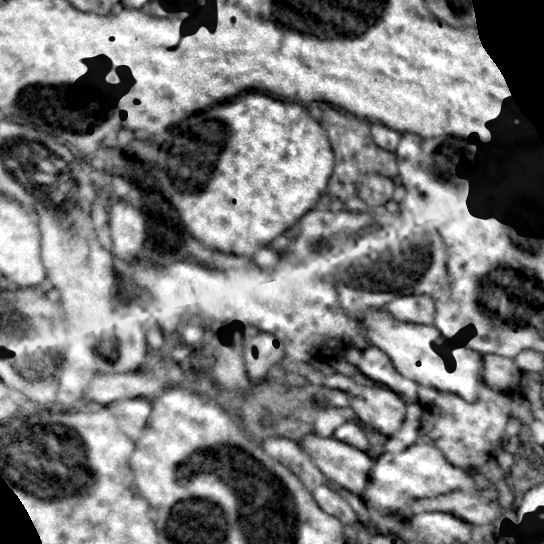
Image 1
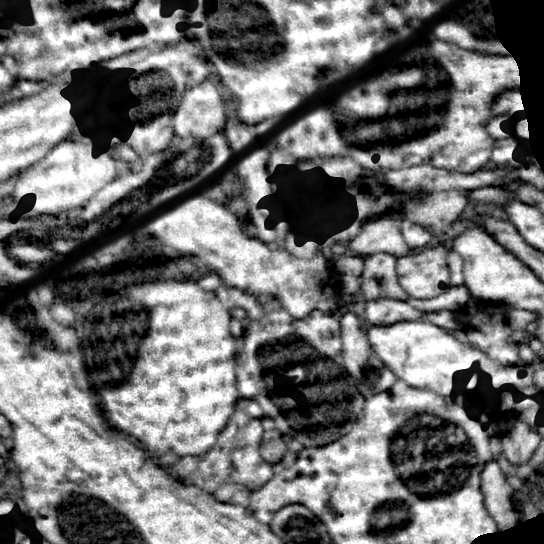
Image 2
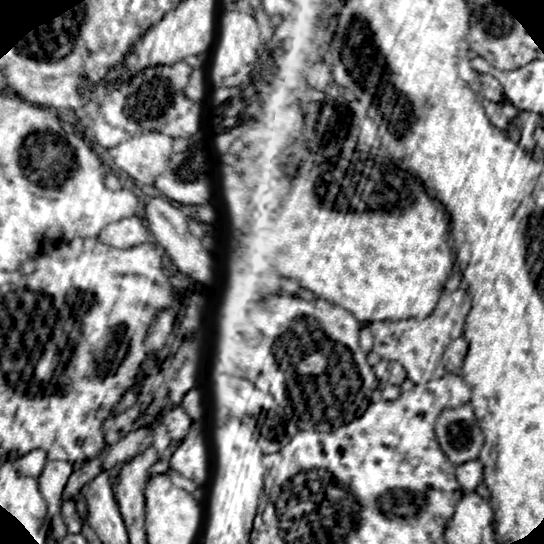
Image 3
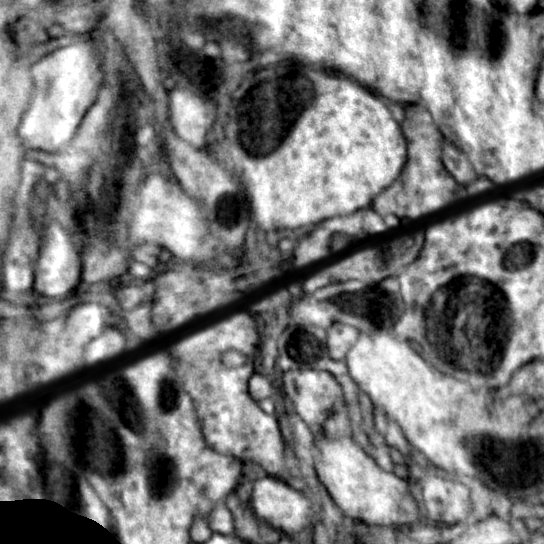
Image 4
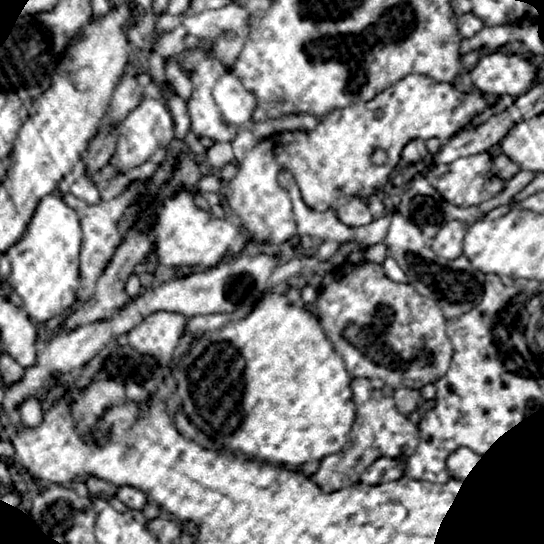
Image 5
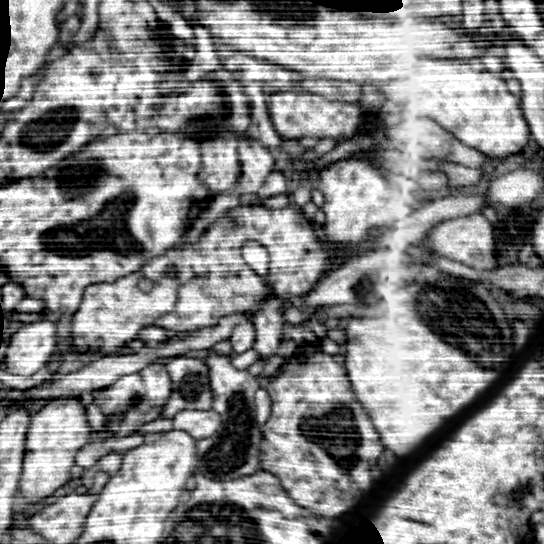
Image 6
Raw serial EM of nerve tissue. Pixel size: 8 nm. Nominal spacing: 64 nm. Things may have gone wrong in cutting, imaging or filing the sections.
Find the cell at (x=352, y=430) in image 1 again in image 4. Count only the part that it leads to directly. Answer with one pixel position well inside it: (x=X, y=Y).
(x=260, y=388)

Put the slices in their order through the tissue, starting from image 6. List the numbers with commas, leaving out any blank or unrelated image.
6, 5, 4, 3, 2, 1

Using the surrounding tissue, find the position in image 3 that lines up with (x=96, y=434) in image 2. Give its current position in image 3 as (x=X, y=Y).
(x=464, y=208)

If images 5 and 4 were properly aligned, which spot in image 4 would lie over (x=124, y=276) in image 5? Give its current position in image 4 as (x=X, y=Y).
(x=129, y=135)

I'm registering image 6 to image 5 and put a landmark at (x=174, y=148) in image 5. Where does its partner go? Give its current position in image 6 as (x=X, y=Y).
(x=297, y=147)

